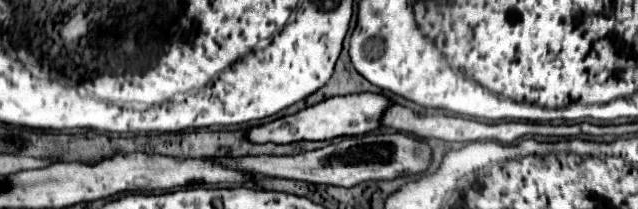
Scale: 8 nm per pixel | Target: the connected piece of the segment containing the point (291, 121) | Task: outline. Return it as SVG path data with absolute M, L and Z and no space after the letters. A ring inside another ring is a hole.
M349 94L349 96L333 96L327 98L315 106L309 106L297 114L277 118L269 124L247 128L245 134L251 142L273 142L273 144L287 144L287 142L299 142L299 140L331 140L337 136L361 136L375 128L379 128L379 120L383 110L391 102L381 94Z

